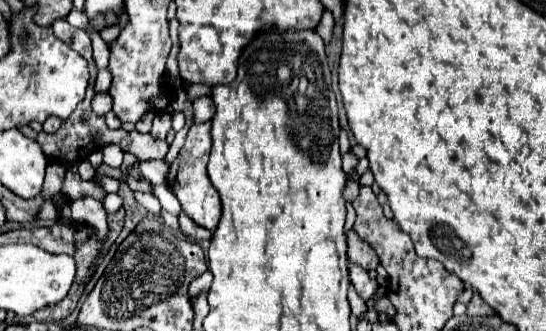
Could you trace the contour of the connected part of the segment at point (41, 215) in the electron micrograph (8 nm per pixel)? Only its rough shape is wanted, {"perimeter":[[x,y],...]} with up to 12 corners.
{"perimeter":[[49,200],[42,205],[38,220],[56,221],[60,214]]}

